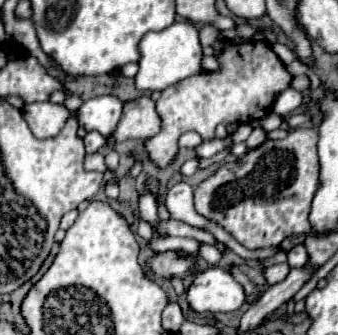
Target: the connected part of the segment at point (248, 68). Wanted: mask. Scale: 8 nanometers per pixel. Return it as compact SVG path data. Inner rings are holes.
M205 24L199 32L203 46L215 46L219 50L221 72L201 72L197 76L185 78L161 92L157 100L157 112L163 118L163 130L149 138L147 152L149 158L157 166L167 166L177 152L177 140L183 132L195 130L203 136L203 140L211 140L215 136L217 124L227 122L251 122L269 114L275 96L285 90L291 82L289 72L271 50L269 44L263 42L223 42L219 38L219 30Z

